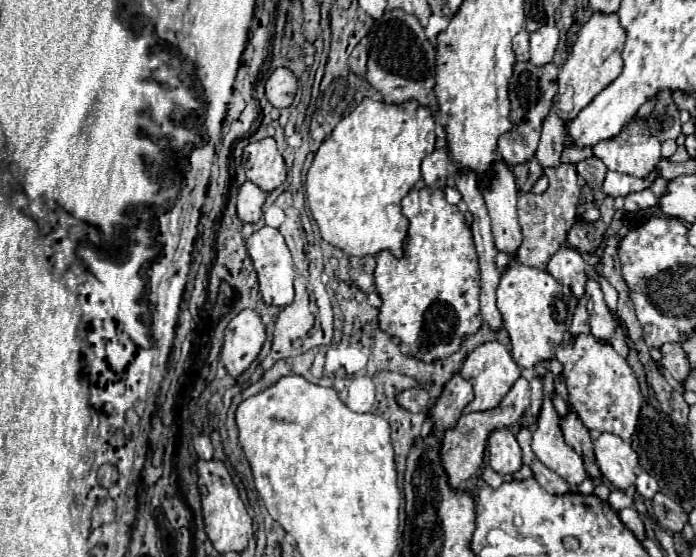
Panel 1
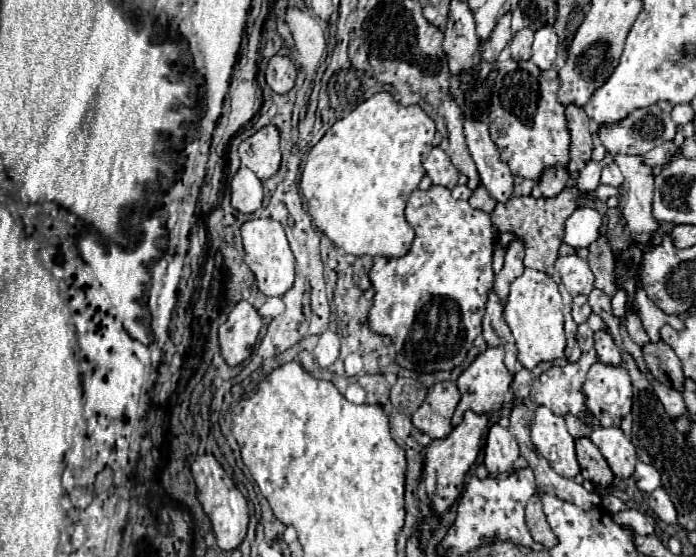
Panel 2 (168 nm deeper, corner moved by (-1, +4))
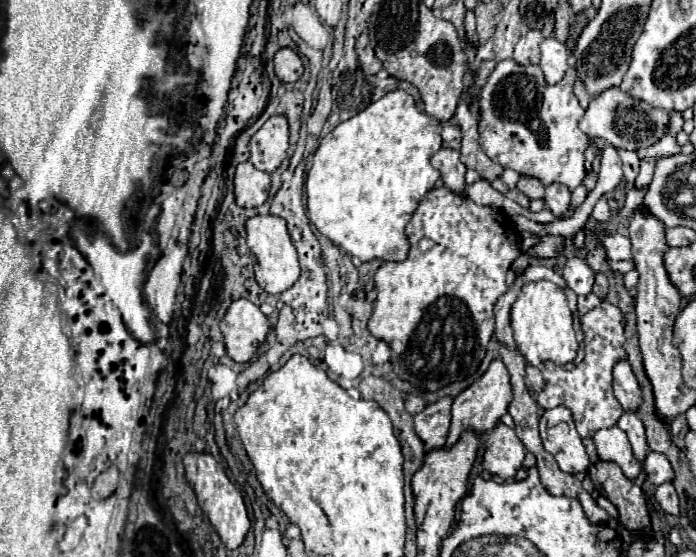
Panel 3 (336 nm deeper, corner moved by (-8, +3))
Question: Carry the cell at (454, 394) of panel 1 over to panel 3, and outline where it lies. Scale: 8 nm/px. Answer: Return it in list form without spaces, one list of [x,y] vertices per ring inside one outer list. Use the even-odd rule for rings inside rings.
[[[452,396],[440,398],[434,404],[428,404],[420,414],[414,416],[416,434],[430,448],[442,448],[446,444],[448,430],[450,430],[450,406],[452,406],[452,402],[454,402]]]

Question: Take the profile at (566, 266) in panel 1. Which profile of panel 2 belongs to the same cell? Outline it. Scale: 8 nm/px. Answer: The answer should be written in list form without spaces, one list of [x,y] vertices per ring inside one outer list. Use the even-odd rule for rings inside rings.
[[[567,255],[567,257],[557,257],[555,271],[561,275],[563,285],[567,291],[575,295],[589,295],[593,289],[593,273],[587,265],[585,259],[579,259],[577,255]]]

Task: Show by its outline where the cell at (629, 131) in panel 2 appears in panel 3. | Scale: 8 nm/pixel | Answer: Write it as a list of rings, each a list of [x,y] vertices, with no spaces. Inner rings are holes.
[[[608,88],[600,96],[592,98],[588,104],[588,110],[580,122],[580,128],[584,134],[590,138],[602,138],[614,148],[624,148],[624,150],[640,150],[656,144],[662,140],[668,132],[668,122],[670,122],[670,112],[652,108],[644,102],[632,100],[626,92],[618,88]]]

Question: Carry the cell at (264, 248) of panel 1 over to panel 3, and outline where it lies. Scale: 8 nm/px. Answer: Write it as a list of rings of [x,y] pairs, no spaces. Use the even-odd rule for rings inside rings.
[[[258,214],[246,222],[246,234],[246,244],[250,248],[250,254],[254,256],[256,282],[270,294],[282,294],[286,288],[292,288],[300,278],[300,262],[286,222],[272,214]]]

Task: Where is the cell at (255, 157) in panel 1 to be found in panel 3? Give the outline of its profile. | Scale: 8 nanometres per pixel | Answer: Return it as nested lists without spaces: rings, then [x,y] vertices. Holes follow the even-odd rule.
[[[272,116],[254,136],[250,144],[250,162],[262,170],[272,174],[288,150],[288,122],[284,116]]]

